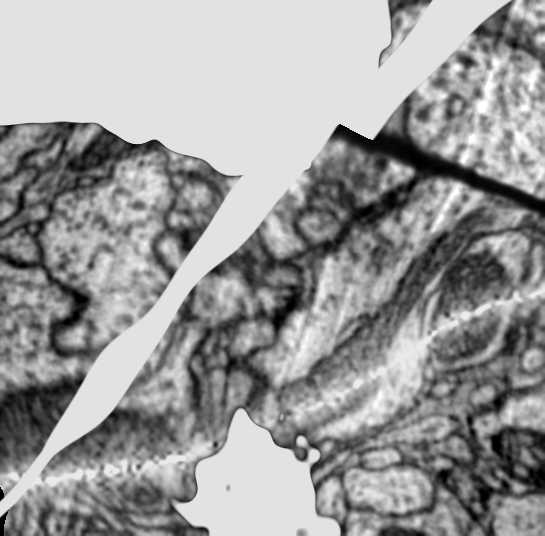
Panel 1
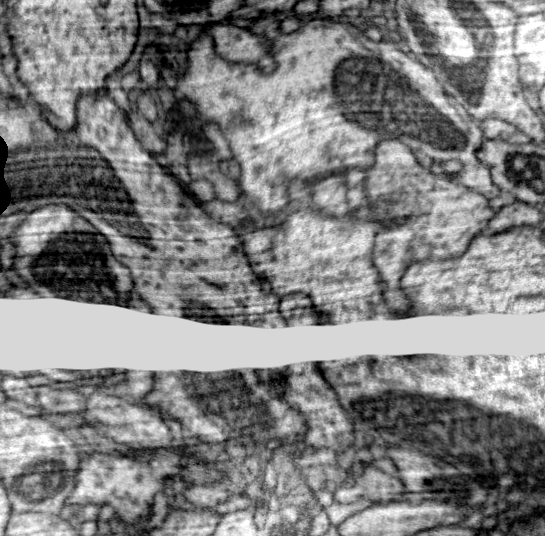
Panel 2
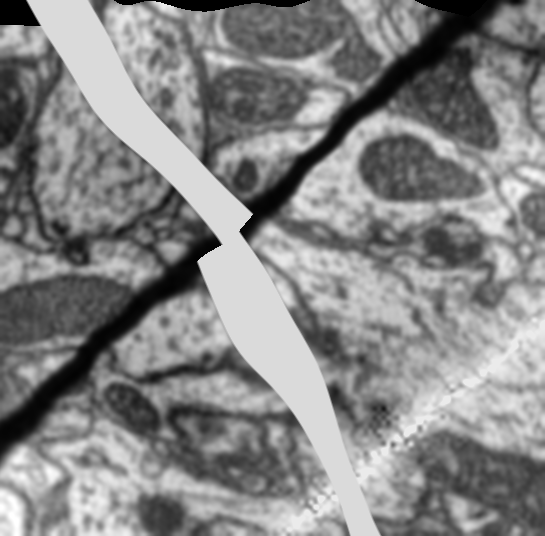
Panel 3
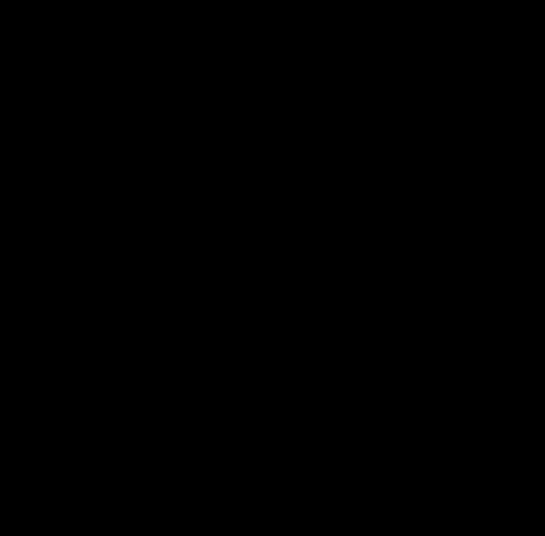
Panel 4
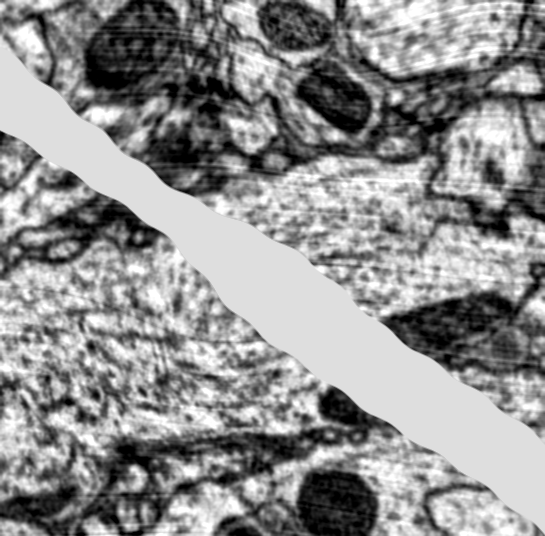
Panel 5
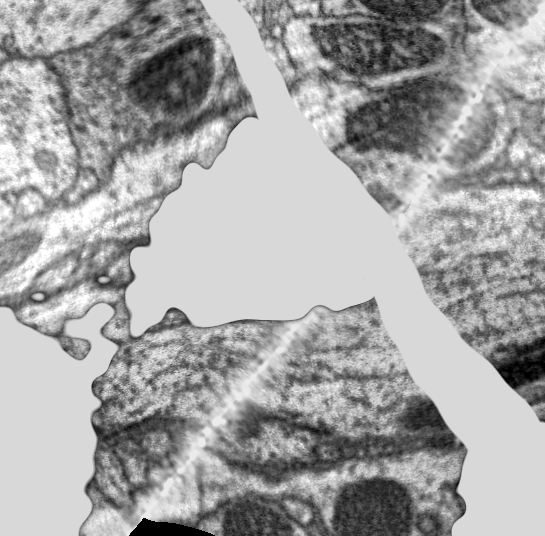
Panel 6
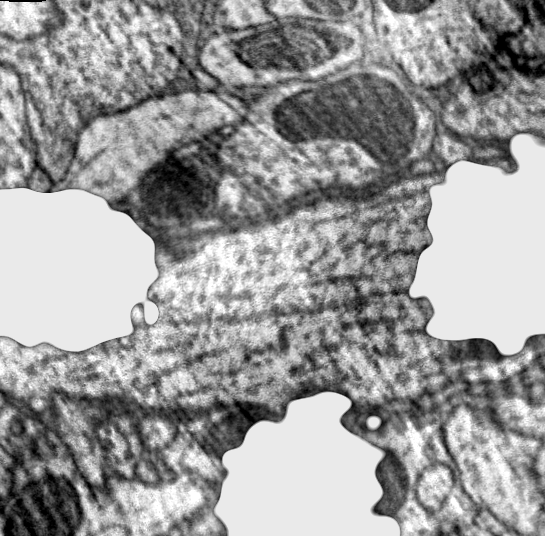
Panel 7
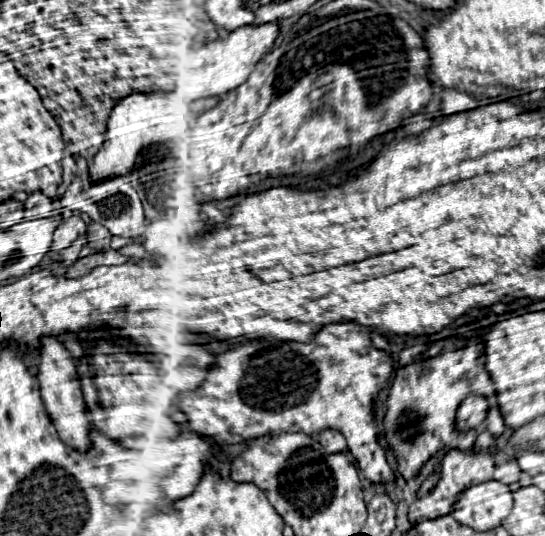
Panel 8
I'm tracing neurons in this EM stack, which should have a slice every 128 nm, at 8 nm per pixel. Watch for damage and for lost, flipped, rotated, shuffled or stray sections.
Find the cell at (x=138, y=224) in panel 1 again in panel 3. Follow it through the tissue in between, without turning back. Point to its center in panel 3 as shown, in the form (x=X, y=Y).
(x=505, y=266)

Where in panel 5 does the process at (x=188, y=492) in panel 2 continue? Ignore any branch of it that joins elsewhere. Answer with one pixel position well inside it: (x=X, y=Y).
(x=275, y=517)

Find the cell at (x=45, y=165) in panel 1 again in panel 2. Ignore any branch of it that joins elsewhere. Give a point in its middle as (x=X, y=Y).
(x=498, y=130)

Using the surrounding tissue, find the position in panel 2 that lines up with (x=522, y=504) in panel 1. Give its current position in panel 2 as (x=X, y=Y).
(x=57, y=521)

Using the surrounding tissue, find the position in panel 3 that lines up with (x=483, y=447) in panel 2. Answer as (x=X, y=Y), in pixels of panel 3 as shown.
(x=536, y=493)

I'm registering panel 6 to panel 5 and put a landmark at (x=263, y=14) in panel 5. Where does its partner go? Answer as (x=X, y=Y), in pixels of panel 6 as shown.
(x=339, y=41)

